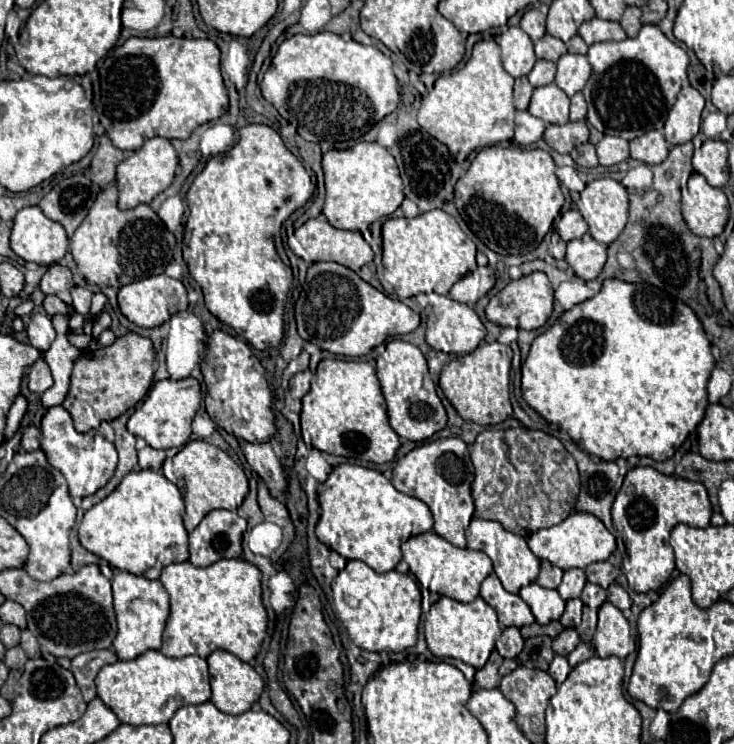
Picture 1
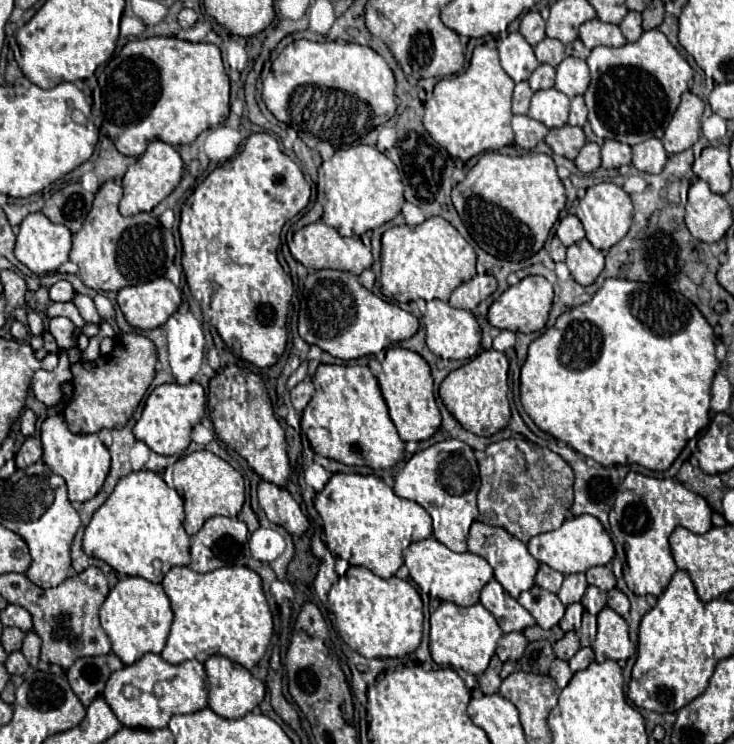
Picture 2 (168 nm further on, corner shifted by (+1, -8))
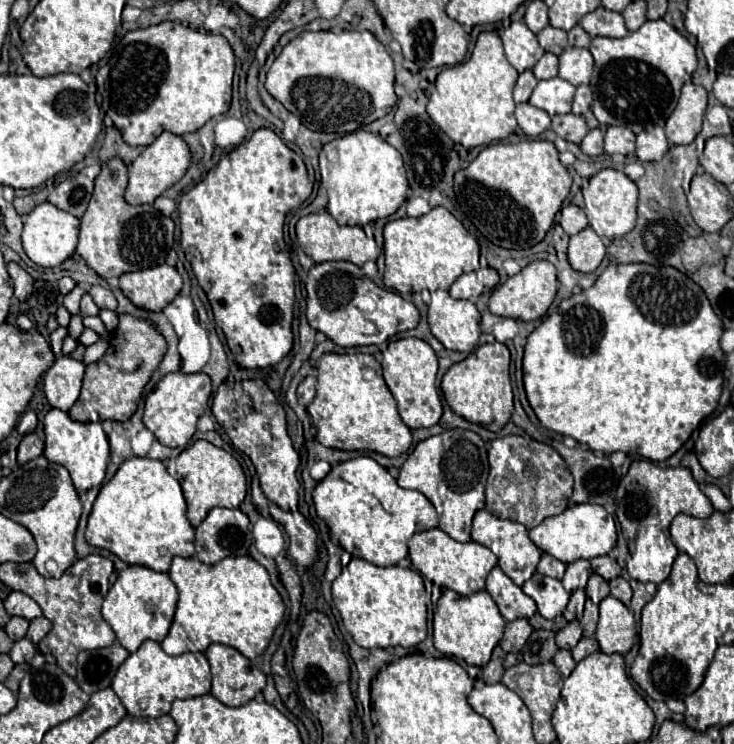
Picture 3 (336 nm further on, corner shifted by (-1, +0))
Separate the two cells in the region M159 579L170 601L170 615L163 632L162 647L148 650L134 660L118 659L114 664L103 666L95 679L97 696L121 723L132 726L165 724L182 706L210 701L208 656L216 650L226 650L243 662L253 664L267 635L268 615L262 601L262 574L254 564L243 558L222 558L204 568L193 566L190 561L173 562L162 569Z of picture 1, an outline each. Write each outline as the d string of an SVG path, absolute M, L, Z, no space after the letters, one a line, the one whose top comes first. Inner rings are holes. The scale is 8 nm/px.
M243 558L218 560L204 568L193 566L190 561L173 562L162 569L159 576L169 594L170 615L164 632L160 652L169 658L200 656L207 659L216 650L226 650L243 662L253 664L267 635L268 615L262 601L262 574L254 564Z
M160 649L148 650L134 660L118 659L114 664L103 666L95 684L102 702L121 723L132 726L168 723L182 706L203 704L211 698L207 659L195 655L169 658Z

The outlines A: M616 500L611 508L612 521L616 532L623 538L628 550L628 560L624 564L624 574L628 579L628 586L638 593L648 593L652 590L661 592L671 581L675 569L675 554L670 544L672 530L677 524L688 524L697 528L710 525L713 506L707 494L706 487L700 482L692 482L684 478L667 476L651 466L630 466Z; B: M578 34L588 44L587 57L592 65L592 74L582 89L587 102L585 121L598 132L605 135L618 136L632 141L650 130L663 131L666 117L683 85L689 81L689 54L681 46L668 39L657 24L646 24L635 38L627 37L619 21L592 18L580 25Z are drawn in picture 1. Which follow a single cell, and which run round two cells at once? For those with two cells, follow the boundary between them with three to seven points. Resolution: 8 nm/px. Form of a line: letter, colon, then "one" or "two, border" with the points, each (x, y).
A: one
B: two, border (626, 37), (618, 40), (597, 41), (588, 46)

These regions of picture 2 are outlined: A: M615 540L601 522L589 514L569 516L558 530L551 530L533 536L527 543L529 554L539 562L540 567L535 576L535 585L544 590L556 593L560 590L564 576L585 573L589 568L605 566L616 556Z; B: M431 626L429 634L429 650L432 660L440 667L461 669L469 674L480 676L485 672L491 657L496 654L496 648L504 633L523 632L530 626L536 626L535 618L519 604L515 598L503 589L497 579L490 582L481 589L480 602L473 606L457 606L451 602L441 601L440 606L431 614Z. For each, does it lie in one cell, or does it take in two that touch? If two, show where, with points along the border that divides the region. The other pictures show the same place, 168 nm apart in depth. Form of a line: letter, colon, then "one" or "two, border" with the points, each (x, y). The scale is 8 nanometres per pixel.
A: two, border (540, 565), (544, 563), (564, 575)
B: two, border (480, 601), (493, 617), (503, 633)

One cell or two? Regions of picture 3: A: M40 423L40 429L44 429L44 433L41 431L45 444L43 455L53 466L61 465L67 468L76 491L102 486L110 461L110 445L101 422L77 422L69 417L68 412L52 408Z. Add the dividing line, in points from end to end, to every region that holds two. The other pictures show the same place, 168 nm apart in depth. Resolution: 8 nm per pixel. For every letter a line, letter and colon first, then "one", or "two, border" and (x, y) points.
A: one

